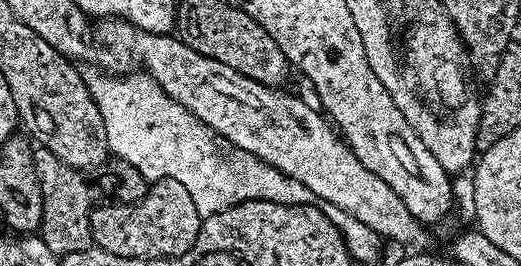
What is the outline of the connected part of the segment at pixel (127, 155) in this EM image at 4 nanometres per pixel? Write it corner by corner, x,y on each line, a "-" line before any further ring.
103,75
107,77
95,77
90,78
89,88
91,91
91,98
96,103
97,111
101,113
101,119
108,131
111,131
111,149
112,152
117,154
118,160
129,163
140,172
143,178
146,178
148,182
154,183
157,181
176,181
181,183
181,187
185,187
185,191
189,191
189,195
193,195
193,203
197,205
197,211
201,215
208,213
220,213
225,211
229,207
234,205
240,205
246,201
268,201
269,203
281,203
282,205
305,205
308,204
309,194
307,189
301,183
297,183
297,179
292,177
286,177
281,171
277,171
273,166
265,164
263,161
256,161
254,157
250,155
239,155
233,165
221,165
217,163
216,159
207,155
207,141
199,134
201,131
201,125
191,114
187,113
183,107
176,103
176,101
167,96
152,77
146,75

